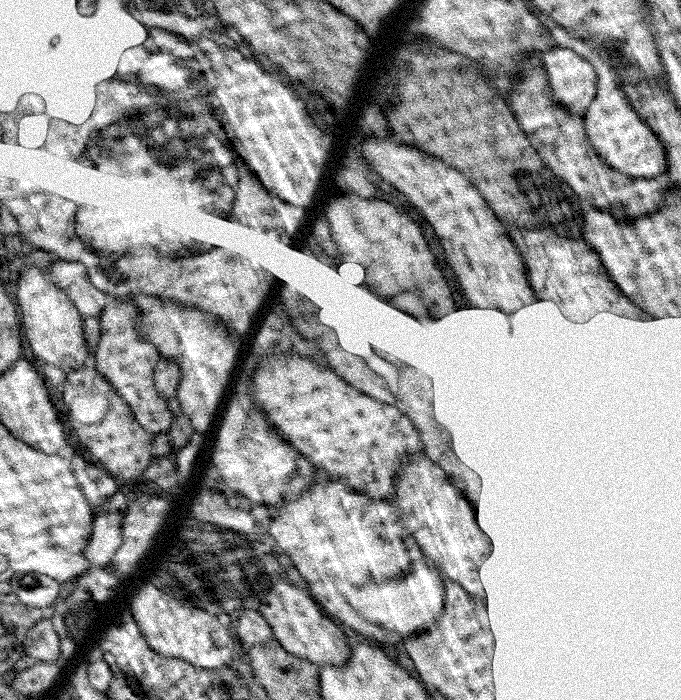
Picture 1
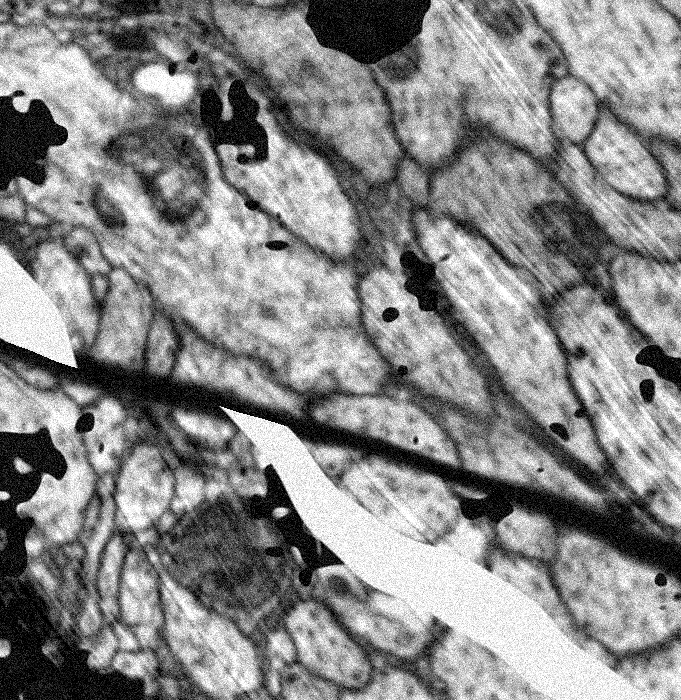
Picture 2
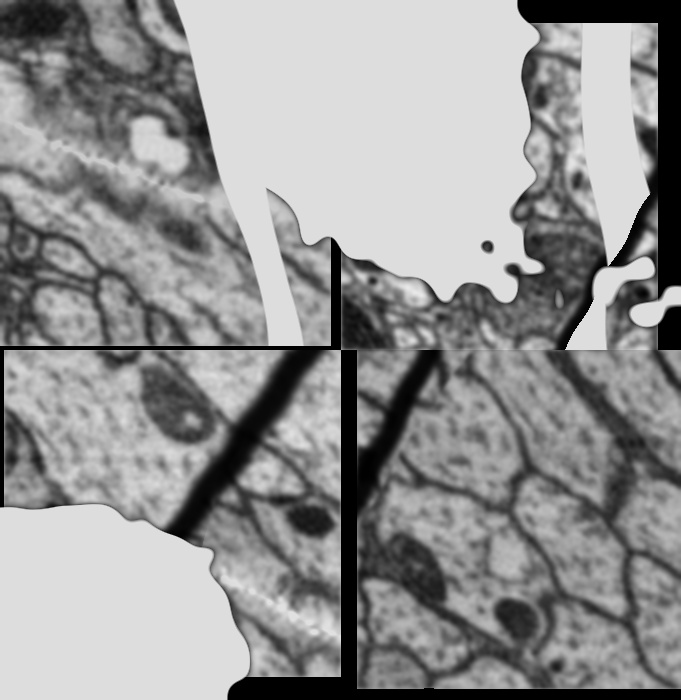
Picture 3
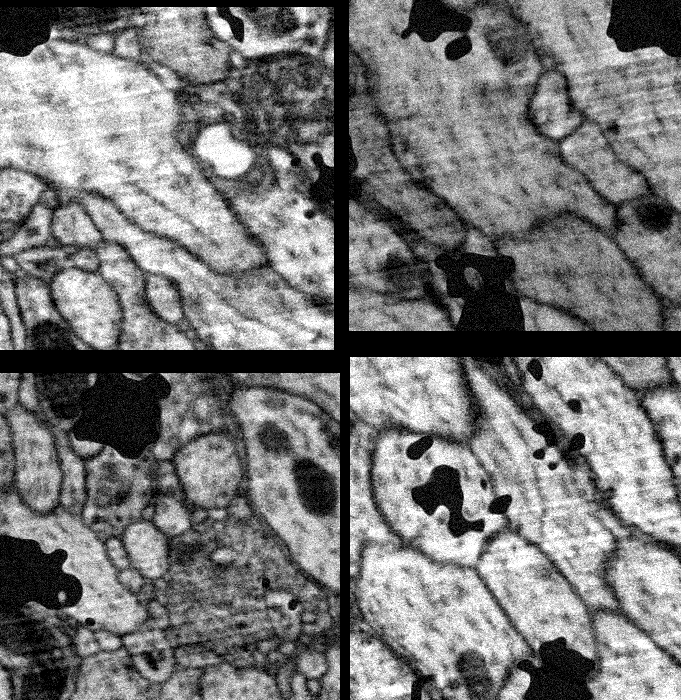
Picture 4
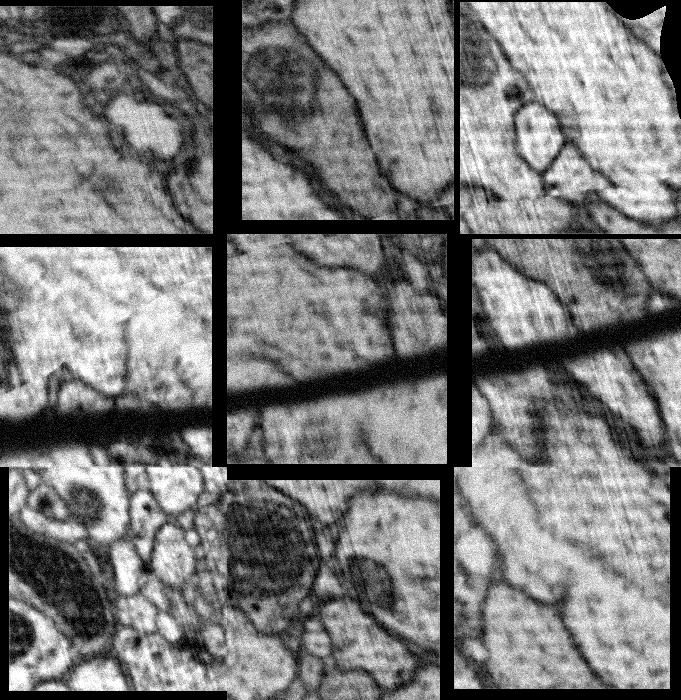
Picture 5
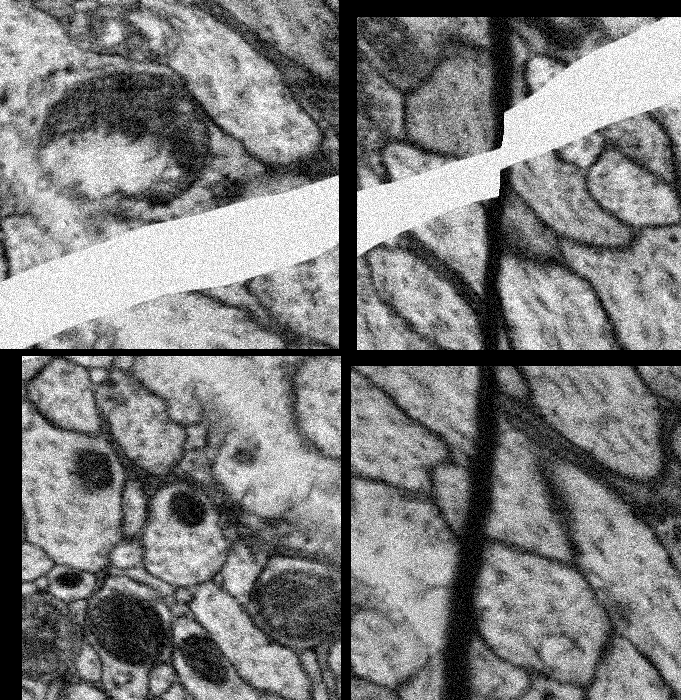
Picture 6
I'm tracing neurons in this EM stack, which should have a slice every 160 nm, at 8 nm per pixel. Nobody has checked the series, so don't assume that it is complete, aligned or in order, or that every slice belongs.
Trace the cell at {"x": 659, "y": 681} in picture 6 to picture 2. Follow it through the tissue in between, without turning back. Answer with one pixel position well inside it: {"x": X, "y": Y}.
{"x": 680, "y": 680}

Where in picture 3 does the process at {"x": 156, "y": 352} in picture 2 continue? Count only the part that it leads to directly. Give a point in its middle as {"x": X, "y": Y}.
{"x": 167, "y": 339}

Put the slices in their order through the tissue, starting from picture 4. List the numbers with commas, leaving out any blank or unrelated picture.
4, 3, 5, 2, 1, 6

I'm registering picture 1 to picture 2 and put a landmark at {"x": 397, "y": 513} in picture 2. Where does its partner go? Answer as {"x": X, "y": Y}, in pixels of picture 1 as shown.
{"x": 354, "y": 556}

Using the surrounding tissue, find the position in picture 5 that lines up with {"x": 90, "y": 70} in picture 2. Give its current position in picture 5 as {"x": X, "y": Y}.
{"x": 42, "y": 87}

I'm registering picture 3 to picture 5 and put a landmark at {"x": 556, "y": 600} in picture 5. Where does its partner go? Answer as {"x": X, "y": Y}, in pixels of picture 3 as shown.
{"x": 601, "y": 590}

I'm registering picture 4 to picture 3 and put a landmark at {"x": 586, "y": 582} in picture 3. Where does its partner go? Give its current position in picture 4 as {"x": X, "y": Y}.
{"x": 534, "y": 621}

